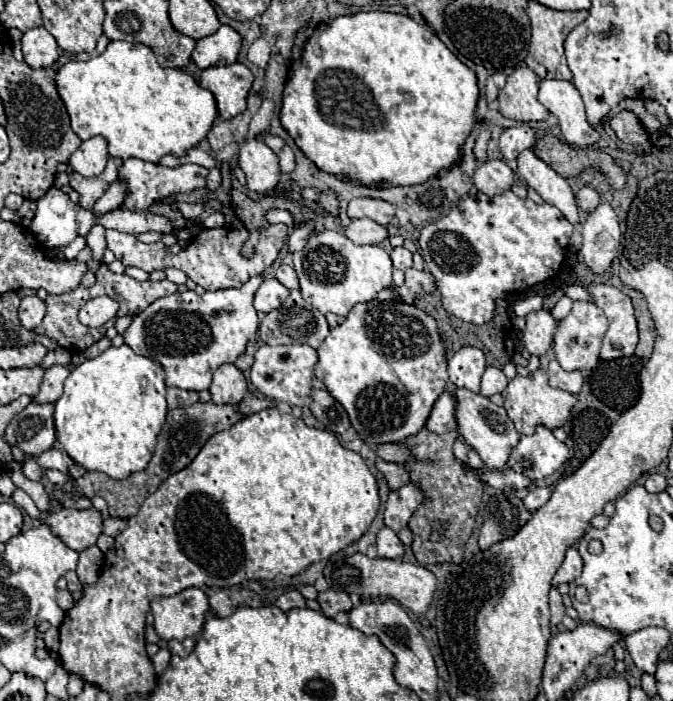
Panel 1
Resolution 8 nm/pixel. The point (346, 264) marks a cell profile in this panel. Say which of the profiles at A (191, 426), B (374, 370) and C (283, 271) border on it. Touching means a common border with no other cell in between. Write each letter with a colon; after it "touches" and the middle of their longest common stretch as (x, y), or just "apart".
A: apart
B: touches (356, 304)
C: touches (297, 277)

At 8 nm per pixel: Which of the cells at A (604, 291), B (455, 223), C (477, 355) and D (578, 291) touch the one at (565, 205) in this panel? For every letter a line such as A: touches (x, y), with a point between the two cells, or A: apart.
A: apart
B: touches (560, 210)
C: apart
D: apart

